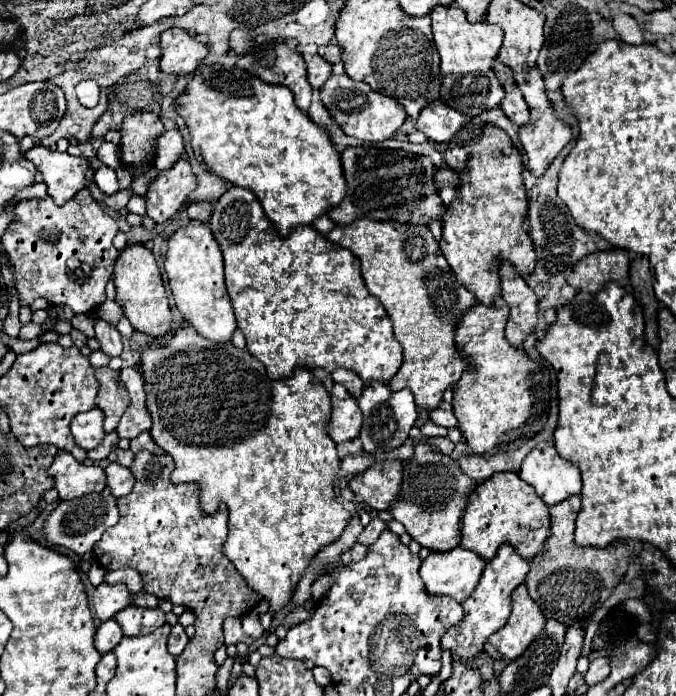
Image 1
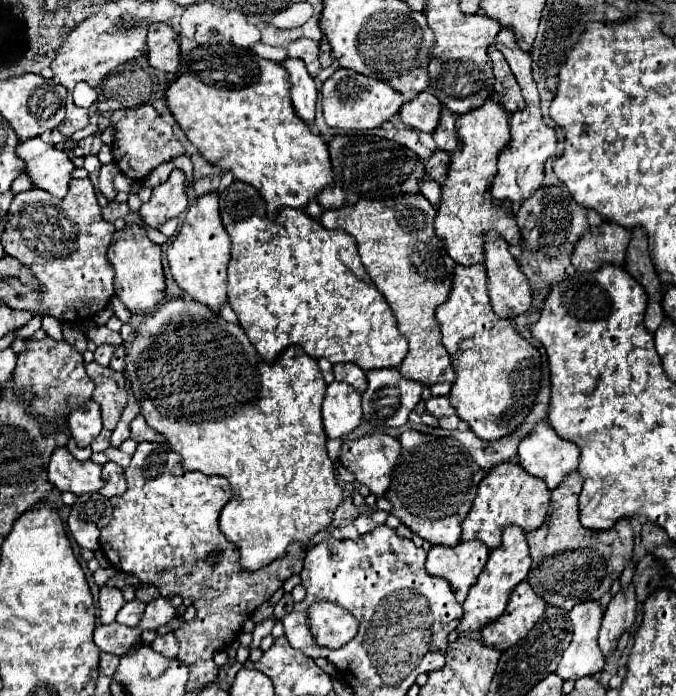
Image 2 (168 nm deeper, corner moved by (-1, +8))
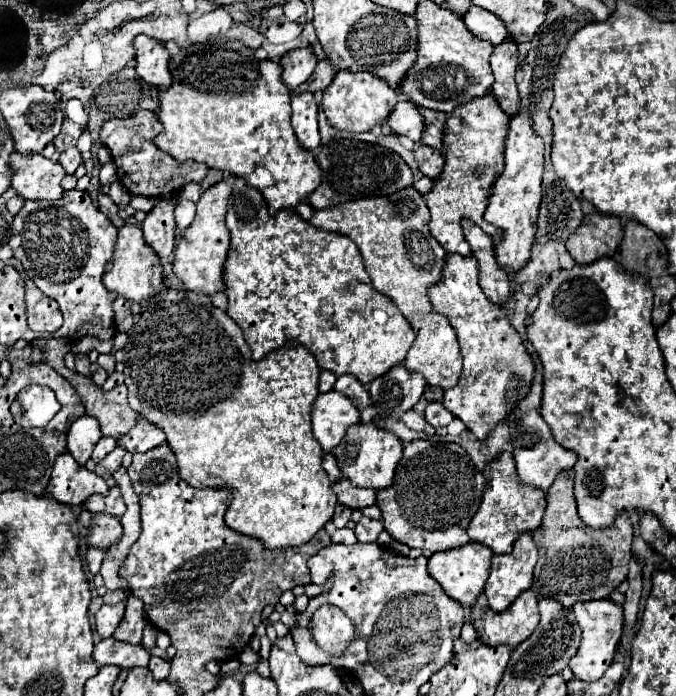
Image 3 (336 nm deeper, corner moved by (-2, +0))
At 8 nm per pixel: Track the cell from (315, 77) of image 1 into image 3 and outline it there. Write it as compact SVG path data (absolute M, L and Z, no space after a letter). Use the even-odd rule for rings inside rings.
M311 49L287 51L281 57L281 69L283 69L281 79L289 89L295 89L311 77L315 65L317 65L317 57Z

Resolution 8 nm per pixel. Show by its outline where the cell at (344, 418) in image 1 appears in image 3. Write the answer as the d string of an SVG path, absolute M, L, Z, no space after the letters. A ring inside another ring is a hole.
M337 391L321 393L311 409L313 435L325 453L333 451L343 439L345 431L359 419L357 407L353 407L345 395L337 395Z

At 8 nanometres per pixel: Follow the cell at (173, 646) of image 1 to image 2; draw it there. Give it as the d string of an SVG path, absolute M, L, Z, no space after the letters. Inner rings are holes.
M170 631L166 635L158 635L154 641L152 641L152 647L156 647L156 651L168 655L168 657L176 657L178 655L178 639L176 635Z

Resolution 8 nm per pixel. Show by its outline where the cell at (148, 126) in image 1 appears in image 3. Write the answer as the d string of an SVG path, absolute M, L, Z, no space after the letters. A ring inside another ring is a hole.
M137 111L135 115L127 119L109 119L103 123L99 131L99 139L107 149L111 151L113 163L117 165L117 177L121 185L131 193L131 195L143 195L143 197L177 197L179 191L183 189L185 183L201 183L201 179L207 173L205 163L195 163L195 161L177 161L163 151L159 151L153 145L155 135L161 131L161 123L157 121L157 115L153 111Z

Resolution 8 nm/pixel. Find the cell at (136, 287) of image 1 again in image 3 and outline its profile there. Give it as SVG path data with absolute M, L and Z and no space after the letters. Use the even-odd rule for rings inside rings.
M125 223L119 229L119 235L117 235L117 241L113 247L113 259L107 263L107 269L103 275L105 287L109 291L115 291L117 295L129 299L129 301L143 301L143 299L153 297L161 289L165 289L161 273L163 273L161 261L159 261L157 253L145 243L141 227Z

